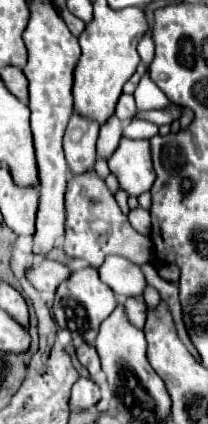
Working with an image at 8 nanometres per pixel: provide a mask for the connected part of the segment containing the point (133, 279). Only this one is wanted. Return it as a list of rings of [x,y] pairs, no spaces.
[[[117,255],[105,259],[105,263],[99,267],[99,275],[101,281],[107,283],[119,297],[143,295],[143,289],[147,285],[139,265]]]

